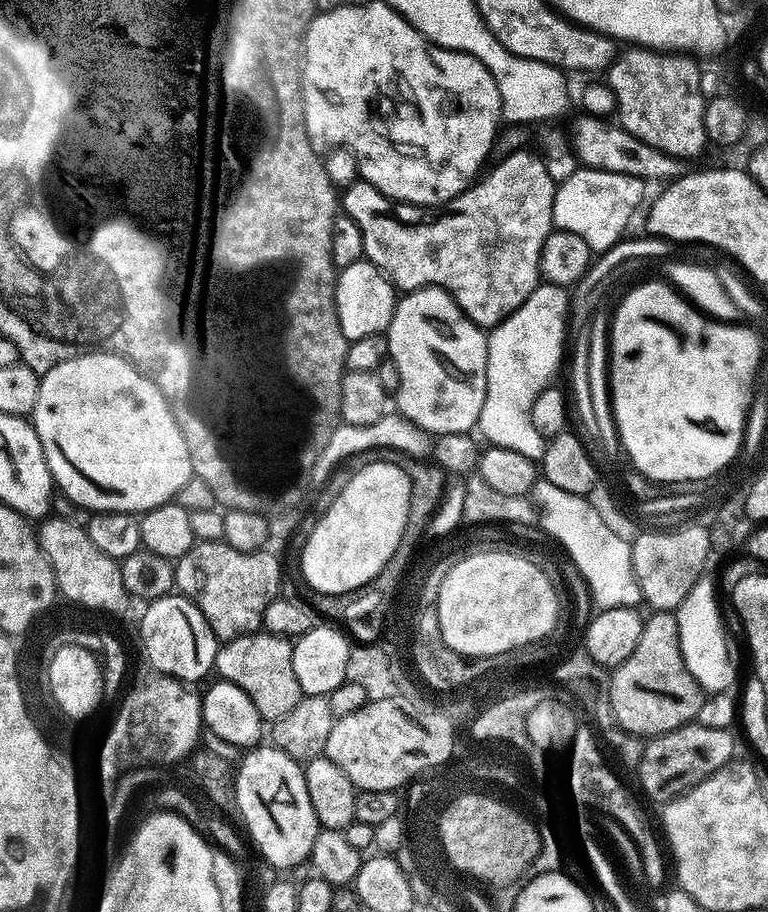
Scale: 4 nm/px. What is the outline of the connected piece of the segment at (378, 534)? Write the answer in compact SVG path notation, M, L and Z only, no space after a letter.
M386 461L380 462L364 462L364 465L355 473L354 471L349 475L346 486L342 490L342 494L338 494L338 498L334 498L334 502L330 506L330 510L326 510L319 517L320 521L317 524L311 525L312 533L310 538L306 542L306 550L302 552L298 558L298 564L300 564L300 572L304 575L304 584L307 587L324 592L325 594L342 594L343 592L353 592L355 588L361 588L364 584L370 583L372 579L382 570L388 563L391 556L396 550L401 548L401 540L404 536L404 527L407 524L408 507L410 506L410 494L411 494L411 480L407 476L403 467L399 463Z

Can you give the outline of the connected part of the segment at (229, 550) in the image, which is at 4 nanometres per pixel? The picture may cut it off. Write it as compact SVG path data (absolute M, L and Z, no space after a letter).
M201 540L175 561L174 567L175 591L194 602L198 610L202 610L202 618L210 622L210 630L214 630L217 641L220 642L261 631L266 606L270 606L270 602L274 602L282 592L280 560L272 550L243 552L218 540Z

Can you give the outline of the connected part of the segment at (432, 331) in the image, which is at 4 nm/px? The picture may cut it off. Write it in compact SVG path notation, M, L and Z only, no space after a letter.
M417 288L399 297L396 305L396 313L390 322L388 331L388 355L391 367L396 369L400 378L400 385L394 390L394 408L397 413L407 417L429 434L445 436L446 434L458 434L459 432L471 433L479 425L482 414L482 402L486 402L486 362L488 361L488 337L485 329L480 328L467 316L456 304L454 297L443 288Z

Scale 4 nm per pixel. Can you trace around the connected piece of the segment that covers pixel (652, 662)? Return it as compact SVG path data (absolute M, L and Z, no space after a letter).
M649 611L644 616L642 638L634 646L634 654L611 669L608 706L610 716L623 731L639 738L661 736L695 721L702 710L705 691L686 666L680 649L676 612Z

